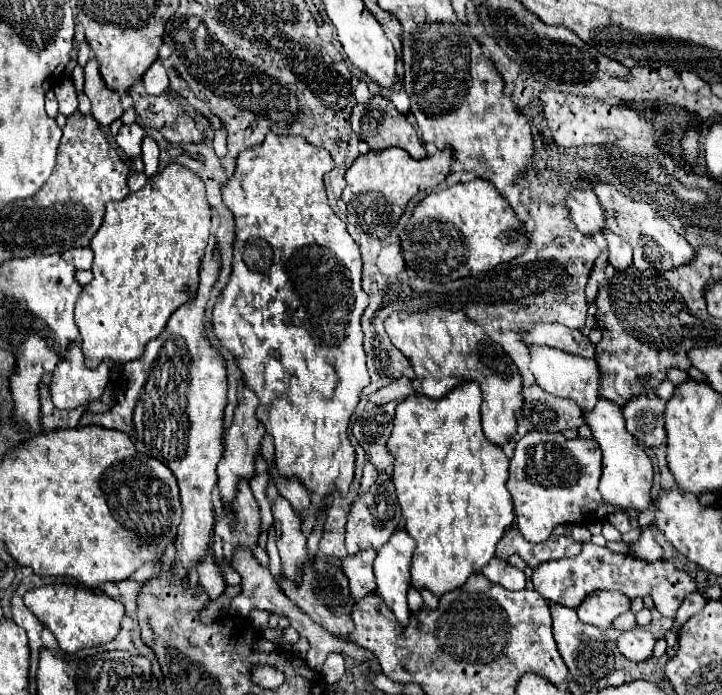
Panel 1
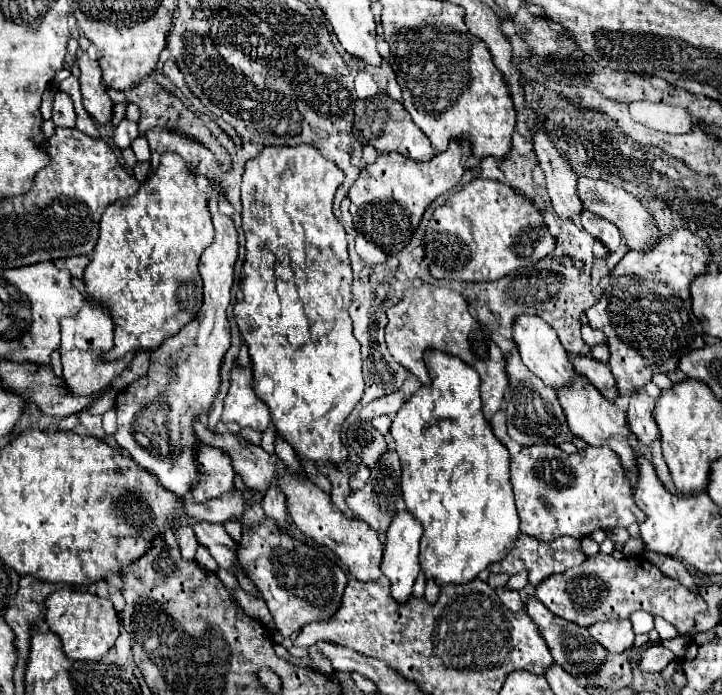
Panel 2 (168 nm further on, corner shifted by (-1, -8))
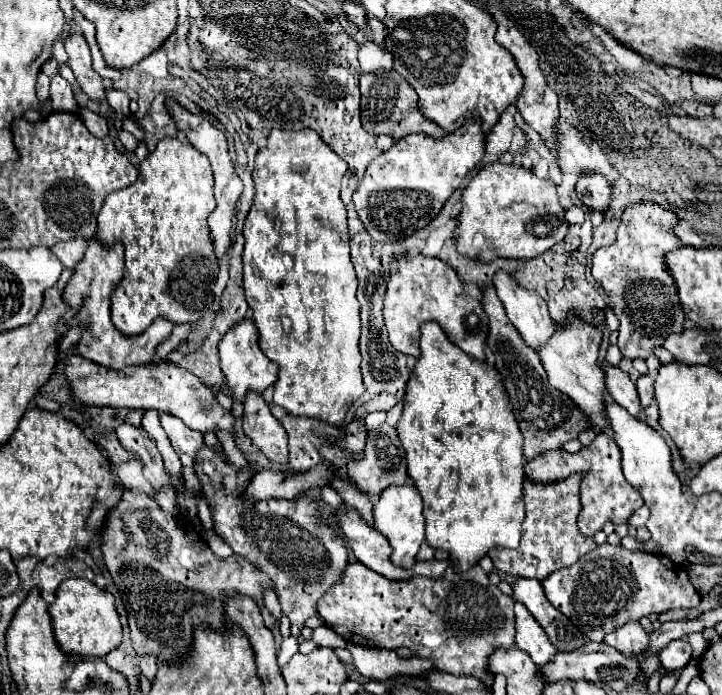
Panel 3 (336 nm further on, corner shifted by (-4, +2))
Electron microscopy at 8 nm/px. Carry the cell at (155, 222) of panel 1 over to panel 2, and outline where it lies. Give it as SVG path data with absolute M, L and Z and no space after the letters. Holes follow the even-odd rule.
M162 154L160 166L142 182L140 190L126 200L106 208L100 220L100 238L84 272L86 294L110 308L114 320L114 348L106 360L124 358L130 350L156 350L166 338L196 318L202 306L202 278L198 260L214 238L206 196L198 190L196 178L178 154Z

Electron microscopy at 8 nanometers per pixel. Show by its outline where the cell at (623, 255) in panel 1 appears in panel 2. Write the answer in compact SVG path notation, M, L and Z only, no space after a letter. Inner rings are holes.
M582 210L580 222L582 222L582 228L586 232L590 232L596 240L600 240L610 252L618 250L622 238L620 238L618 228L612 222L606 222L606 218L602 218L598 214L590 214L590 210Z

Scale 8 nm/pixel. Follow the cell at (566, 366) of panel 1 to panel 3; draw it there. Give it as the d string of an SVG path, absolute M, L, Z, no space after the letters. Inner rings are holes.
M507 272L495 274L495 290L511 324L519 330L525 344L535 352L541 350L543 344L547 344L547 340L557 332L557 324L549 316L547 302L537 292L519 288Z

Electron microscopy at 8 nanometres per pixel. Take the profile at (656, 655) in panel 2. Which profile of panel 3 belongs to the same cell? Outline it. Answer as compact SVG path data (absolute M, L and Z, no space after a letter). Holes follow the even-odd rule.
M673 640L659 652L661 666L667 672L675 668L683 668L689 662L689 658L691 658L691 646L687 640Z

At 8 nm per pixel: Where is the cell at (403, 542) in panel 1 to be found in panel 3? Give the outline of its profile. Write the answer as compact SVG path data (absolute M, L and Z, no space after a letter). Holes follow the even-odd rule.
M405 484L405 486L393 486L393 488L385 488L385 492L381 492L379 502L373 508L373 522L375 528L389 540L393 554L391 554L391 562L399 568L411 570L415 566L417 560L417 552L421 542L425 540L425 516L423 516L423 500L421 494L417 492L415 486Z

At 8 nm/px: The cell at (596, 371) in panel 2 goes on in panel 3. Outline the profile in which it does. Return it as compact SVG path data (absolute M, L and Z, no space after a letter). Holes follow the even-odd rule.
M605 366L605 380L611 398L619 406L623 406L631 416L637 416L641 412L641 404L639 404L635 384L629 380L629 374L617 366Z

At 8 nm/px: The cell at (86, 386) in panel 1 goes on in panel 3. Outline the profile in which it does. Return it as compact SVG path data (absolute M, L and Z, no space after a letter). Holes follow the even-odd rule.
M97 238L87 240L87 252L79 266L75 268L71 280L67 282L63 290L63 300L69 306L79 306L73 320L67 322L67 328L71 326L83 326L81 340L75 344L75 352L83 358L89 358L91 362L97 362L99 366L111 368L111 370L123 370L127 366L141 366L153 360L155 346L171 334L173 322L157 318L141 336L123 336L117 332L117 328L111 322L111 294L113 288L119 286L123 278L123 248L121 244L107 248Z

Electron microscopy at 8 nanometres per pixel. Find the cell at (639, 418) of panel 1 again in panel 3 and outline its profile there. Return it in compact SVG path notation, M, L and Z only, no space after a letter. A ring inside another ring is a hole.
M649 374L647 376L639 376L635 386L637 386L639 398L641 398L641 406L647 408L651 404L651 400L653 400L653 378Z

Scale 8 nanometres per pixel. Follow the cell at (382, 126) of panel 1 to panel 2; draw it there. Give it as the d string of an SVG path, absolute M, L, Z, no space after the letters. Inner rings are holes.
M378 92L378 94L374 94L366 100L356 100L354 112L356 112L356 116L354 116L354 136L360 144L364 144L364 146L370 144L382 154L400 152L400 154L404 154L412 160L420 160L420 162L426 162L434 156L434 152L436 152L434 146L430 144L426 134L422 134L422 130L412 122L404 104L390 98L386 92Z

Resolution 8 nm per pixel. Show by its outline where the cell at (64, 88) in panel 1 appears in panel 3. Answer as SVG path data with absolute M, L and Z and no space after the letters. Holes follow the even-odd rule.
M59 74L51 78L51 108L53 112L77 112L77 100L71 92L71 84Z

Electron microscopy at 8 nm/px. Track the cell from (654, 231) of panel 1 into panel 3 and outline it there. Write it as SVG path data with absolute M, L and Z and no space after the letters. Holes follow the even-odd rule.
M559 120L559 168L563 174L601 174L609 184L619 180L619 172L609 164L601 146L583 136L567 120Z

